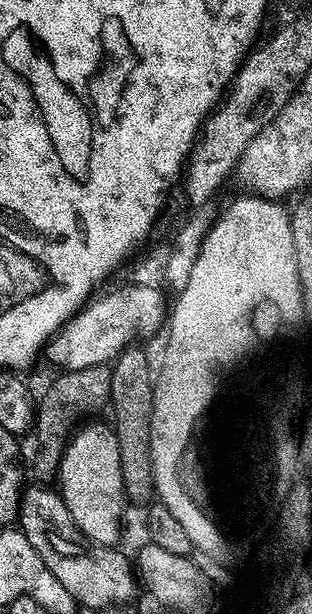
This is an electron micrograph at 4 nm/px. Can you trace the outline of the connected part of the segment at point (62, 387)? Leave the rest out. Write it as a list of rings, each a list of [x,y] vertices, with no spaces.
[[[109,364],[87,366],[83,370],[62,371],[58,380],[53,380],[45,388],[41,400],[35,404],[35,433],[37,432],[37,457],[33,460],[33,472],[38,481],[49,482],[59,472],[61,454],[65,450],[71,433],[78,423],[77,416],[91,412],[95,408],[104,409],[111,394],[111,368]]]

